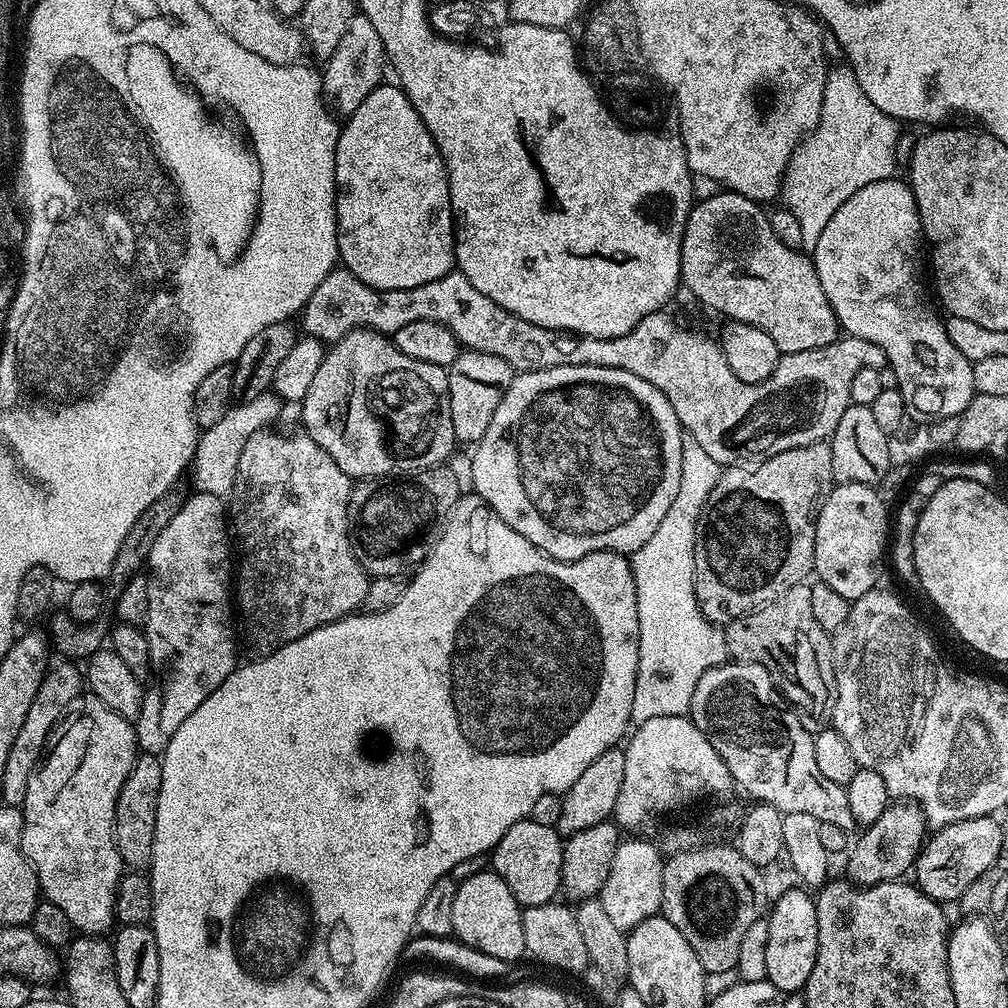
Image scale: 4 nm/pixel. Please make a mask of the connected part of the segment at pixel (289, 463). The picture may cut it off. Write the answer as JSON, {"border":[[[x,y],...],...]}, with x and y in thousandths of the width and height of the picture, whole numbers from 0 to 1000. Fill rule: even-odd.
{"border":[[[274,427],[253,429],[244,438],[244,442],[240,446],[240,454],[236,454],[234,477],[228,493],[228,524],[232,529],[233,543],[235,540],[239,550],[242,551],[238,556],[238,568],[235,571],[233,568],[232,571],[232,599],[236,604],[236,619],[238,615],[239,621],[242,622],[242,635],[246,638],[247,645],[250,646],[249,650],[254,653],[272,649],[272,645],[308,629],[308,625],[315,625],[327,617],[338,615],[340,611],[350,610],[360,600],[367,578],[366,568],[358,560],[354,545],[349,545],[351,537],[345,523],[345,499],[350,477],[342,468],[335,466],[331,454],[327,454],[327,450],[323,450],[323,446],[319,446],[319,442],[315,442],[315,438],[312,438],[312,435],[308,435],[304,431],[277,433],[276,430],[270,428]]]}

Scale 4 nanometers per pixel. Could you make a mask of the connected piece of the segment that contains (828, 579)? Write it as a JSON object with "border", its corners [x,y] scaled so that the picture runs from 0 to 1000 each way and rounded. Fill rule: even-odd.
{"border":[[[829,480],[813,504],[813,513],[810,515],[809,570],[813,578],[823,581],[823,585],[835,589],[835,593],[843,597],[870,582],[873,555],[878,555],[879,541],[883,536],[883,506],[881,510],[876,494],[868,487],[870,485],[864,480]]]}

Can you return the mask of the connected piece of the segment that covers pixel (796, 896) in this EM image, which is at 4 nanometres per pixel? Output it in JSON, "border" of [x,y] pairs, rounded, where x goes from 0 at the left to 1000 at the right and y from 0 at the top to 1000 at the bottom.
{"border":[[[789,880],[776,886],[771,893],[769,890],[760,909],[764,919],[760,935],[761,972],[779,986],[790,986],[801,980],[803,970],[811,963],[810,947],[815,940],[815,934],[812,931],[810,894],[797,880]]]}

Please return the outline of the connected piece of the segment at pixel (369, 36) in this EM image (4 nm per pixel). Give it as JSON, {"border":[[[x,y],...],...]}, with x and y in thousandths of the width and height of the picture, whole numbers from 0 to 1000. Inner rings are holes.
{"border":[[[356,14],[347,18],[347,26],[343,26],[343,34],[339,34],[339,39],[335,42],[335,50],[331,50],[331,54],[324,57],[323,63],[325,68],[320,68],[319,71],[322,92],[327,96],[331,107],[333,102],[332,110],[338,116],[344,117],[351,109],[355,109],[355,105],[359,105],[363,93],[376,87],[382,78],[383,57],[379,38],[375,38],[375,30],[371,30],[367,18]]]}

